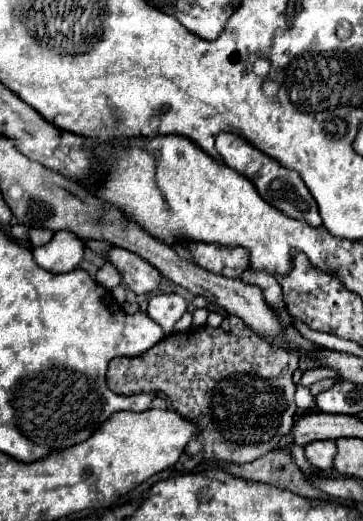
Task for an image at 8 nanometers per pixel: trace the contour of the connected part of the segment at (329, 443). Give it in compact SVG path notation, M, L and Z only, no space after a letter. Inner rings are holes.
M315 440L305 446L305 458L321 472L333 468L335 454L337 454L337 446L333 440Z

